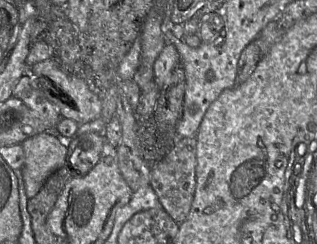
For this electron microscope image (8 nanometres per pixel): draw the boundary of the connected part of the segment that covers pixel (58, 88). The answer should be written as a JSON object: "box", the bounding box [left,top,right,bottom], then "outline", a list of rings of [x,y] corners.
{"box":[28,58,101,125],"outline":[[[52,58],[34,64],[28,73],[47,75],[49,80],[41,89],[62,118],[72,119],[81,125],[101,117],[101,100],[89,89],[86,81],[64,72]]]}

